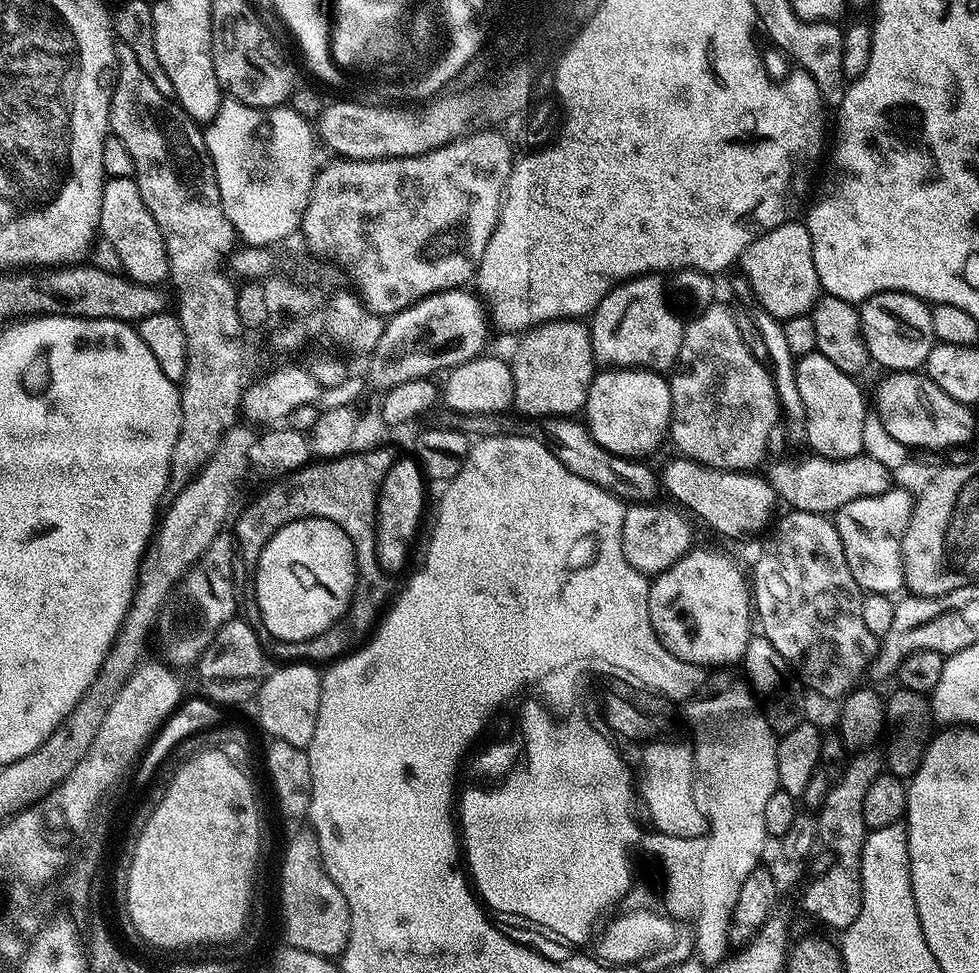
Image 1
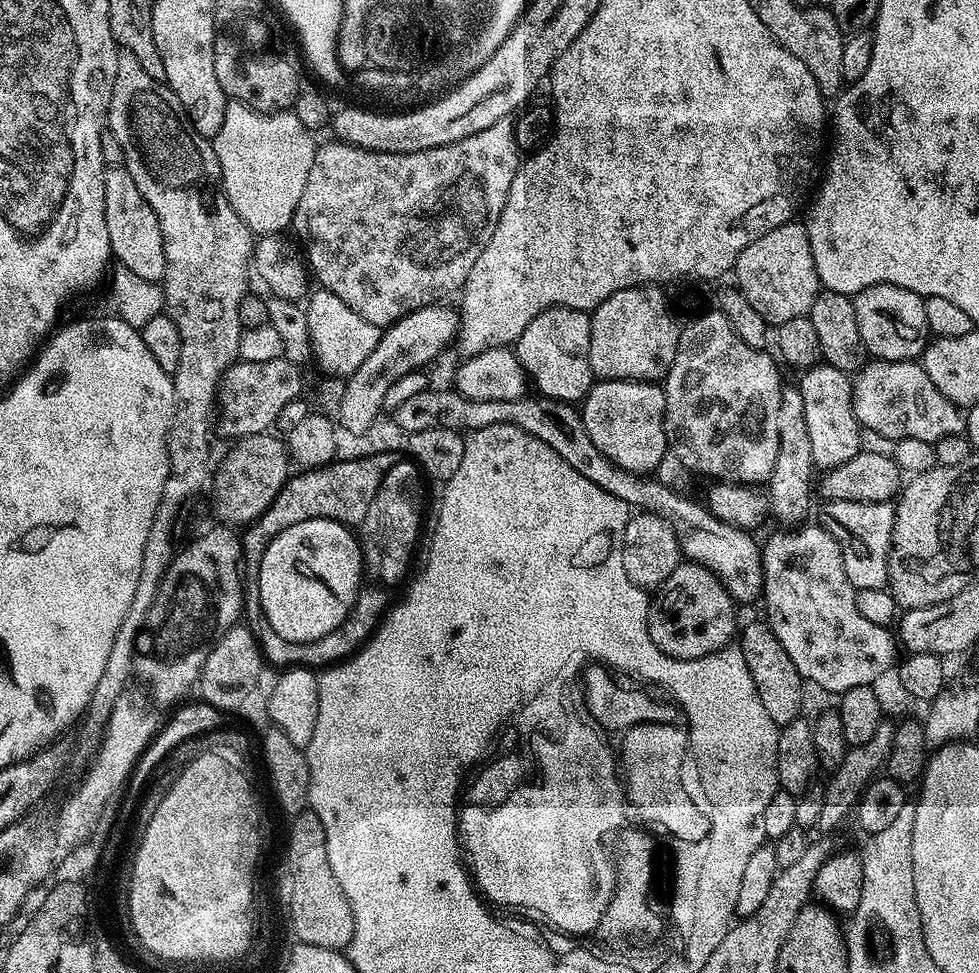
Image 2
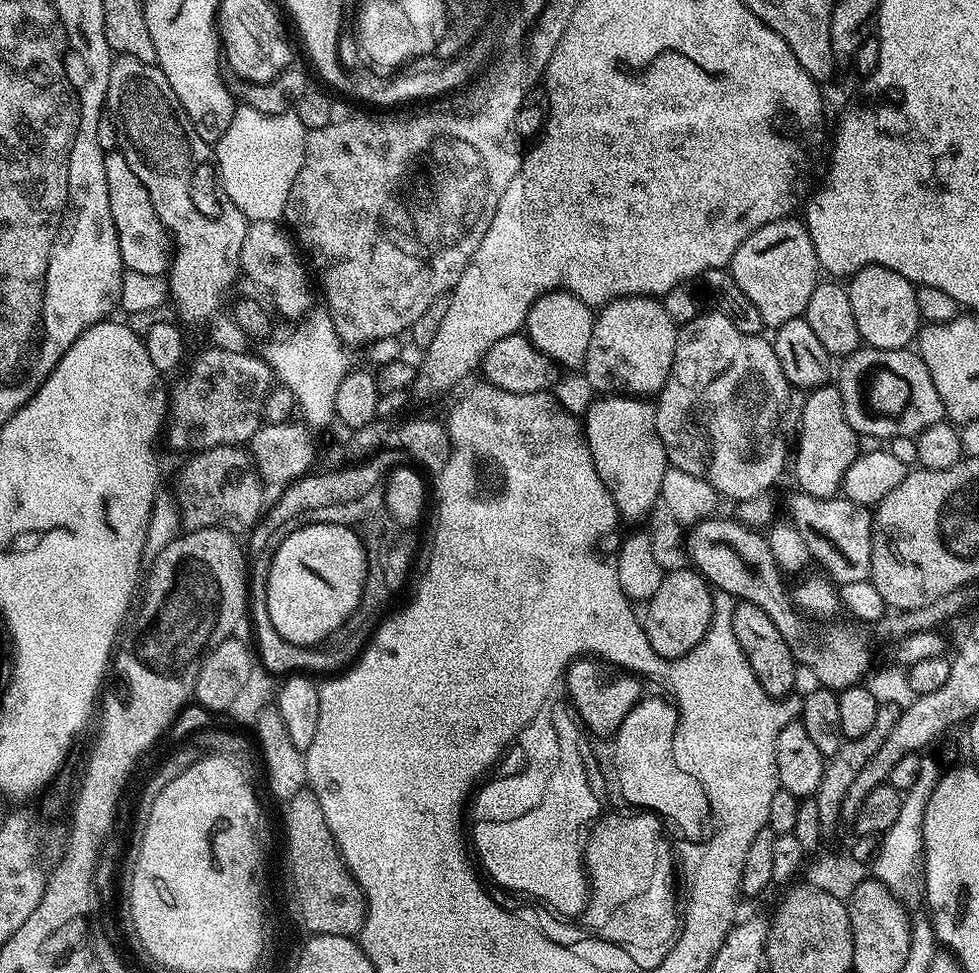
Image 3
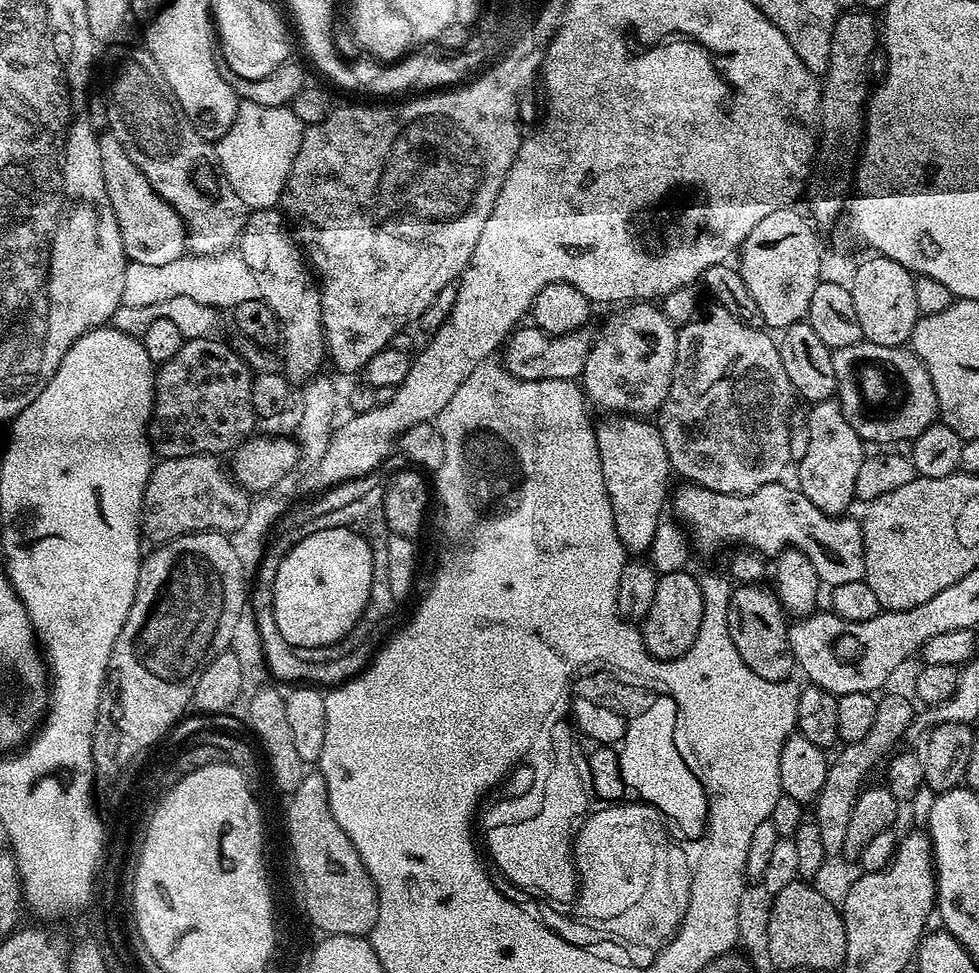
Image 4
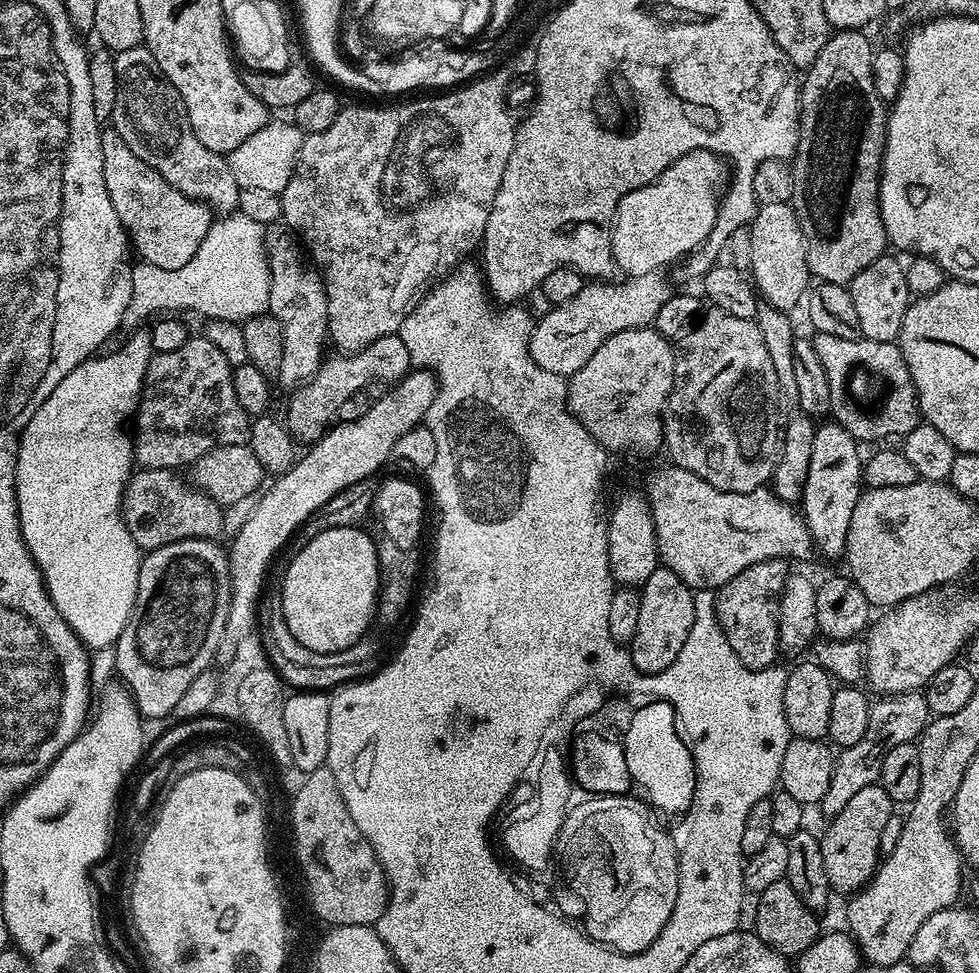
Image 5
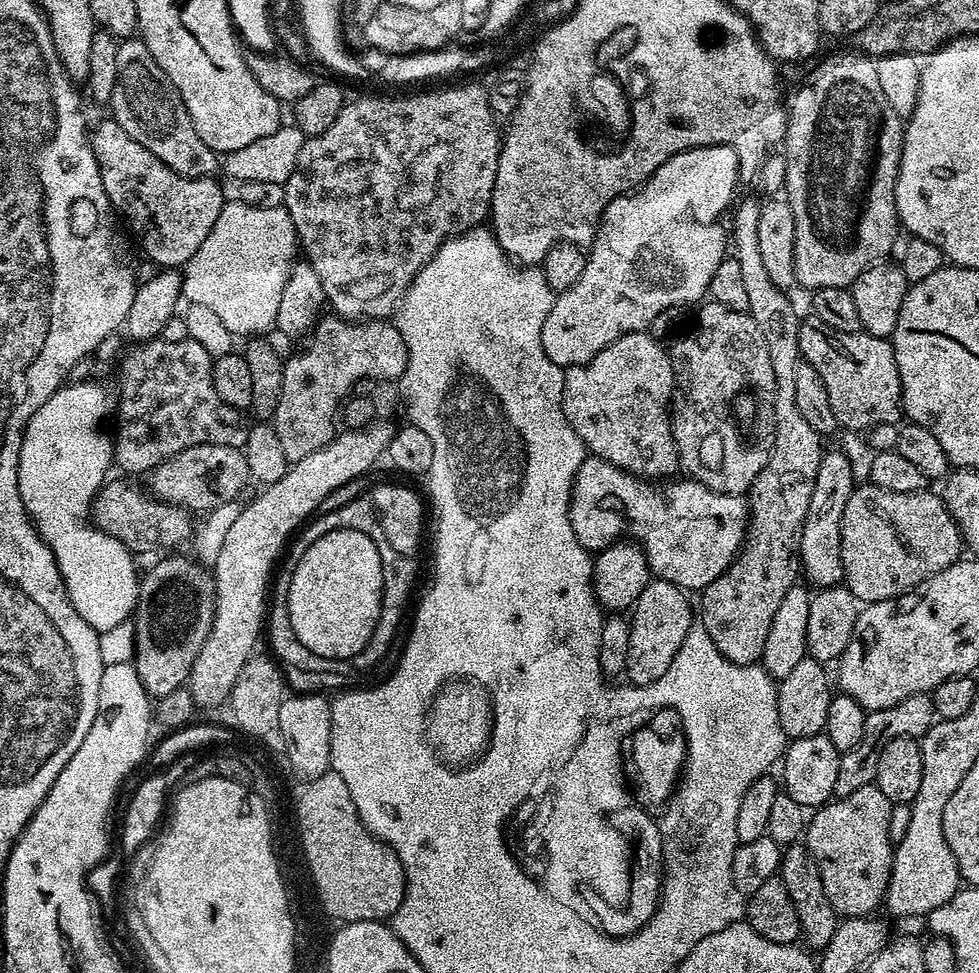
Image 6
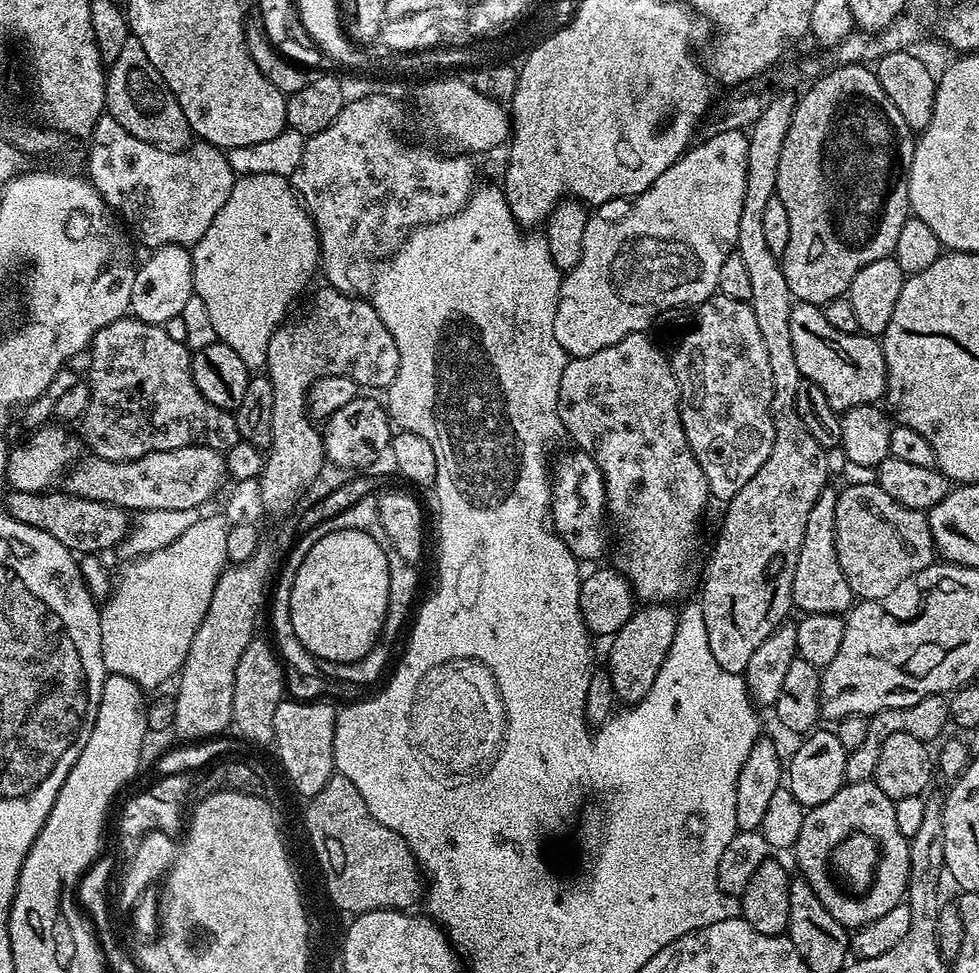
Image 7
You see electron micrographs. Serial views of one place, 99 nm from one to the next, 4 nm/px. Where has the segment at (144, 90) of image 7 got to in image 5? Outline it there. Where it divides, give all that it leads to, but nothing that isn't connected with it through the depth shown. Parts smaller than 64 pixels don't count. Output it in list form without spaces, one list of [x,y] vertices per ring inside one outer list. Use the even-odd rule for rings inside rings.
[[[141,46],[122,50],[115,53],[115,57],[118,94],[114,98],[110,124],[122,142],[182,194],[192,200],[205,201],[213,213],[235,213],[239,209],[236,207],[240,204],[242,189],[234,182],[227,159],[221,153],[206,150],[206,146],[198,142],[198,134],[194,134],[194,126],[190,126],[178,90],[174,90],[166,74],[162,74],[152,51]]]

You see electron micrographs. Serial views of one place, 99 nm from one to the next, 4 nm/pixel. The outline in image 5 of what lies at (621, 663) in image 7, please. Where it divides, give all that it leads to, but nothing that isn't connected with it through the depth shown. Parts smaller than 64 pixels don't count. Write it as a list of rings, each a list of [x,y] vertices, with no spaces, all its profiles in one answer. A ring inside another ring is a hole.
[[[657,566],[639,589],[638,626],[630,645],[632,664],[643,675],[653,676],[666,670],[678,658],[686,638],[696,621],[696,601],[693,589],[687,588],[669,568]]]

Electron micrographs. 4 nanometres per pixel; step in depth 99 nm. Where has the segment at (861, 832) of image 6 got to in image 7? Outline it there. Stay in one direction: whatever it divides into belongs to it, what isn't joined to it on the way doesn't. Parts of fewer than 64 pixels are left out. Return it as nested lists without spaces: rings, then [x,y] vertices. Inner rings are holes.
[[[863,780],[857,784],[845,783],[844,787],[830,798],[830,802],[822,802],[822,806],[814,806],[804,813],[802,831],[798,834],[798,842],[794,849],[796,855],[796,872],[809,883],[810,889],[818,896],[822,906],[830,912],[831,917],[847,930],[855,930],[866,926],[870,922],[882,918],[894,910],[908,895],[908,879],[910,878],[910,850],[908,849],[909,837],[898,830],[898,821],[894,819],[896,805],[872,780]],[[859,823],[868,832],[874,832],[884,842],[880,851],[881,861],[878,862],[874,882],[870,886],[867,898],[847,897],[843,887],[834,879],[830,871],[827,858],[830,850],[849,834]]]

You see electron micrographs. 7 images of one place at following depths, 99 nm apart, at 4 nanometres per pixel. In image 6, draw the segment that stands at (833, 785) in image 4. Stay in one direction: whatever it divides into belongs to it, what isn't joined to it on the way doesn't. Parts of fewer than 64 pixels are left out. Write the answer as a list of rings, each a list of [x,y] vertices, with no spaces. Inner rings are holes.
[[[923,692],[914,694],[889,708],[868,712],[866,731],[862,733],[862,742],[858,742],[858,746],[854,746],[854,750],[843,753],[838,762],[838,779],[834,782],[836,796],[849,796],[854,794],[854,790],[862,790],[862,786],[875,781],[878,770],[878,754],[882,754],[882,746],[886,746],[886,742],[903,736],[923,738],[937,719],[931,695]]]

